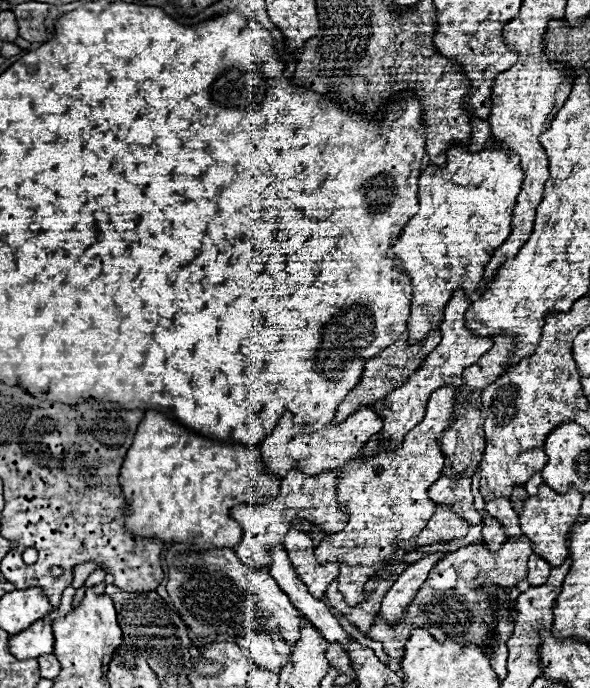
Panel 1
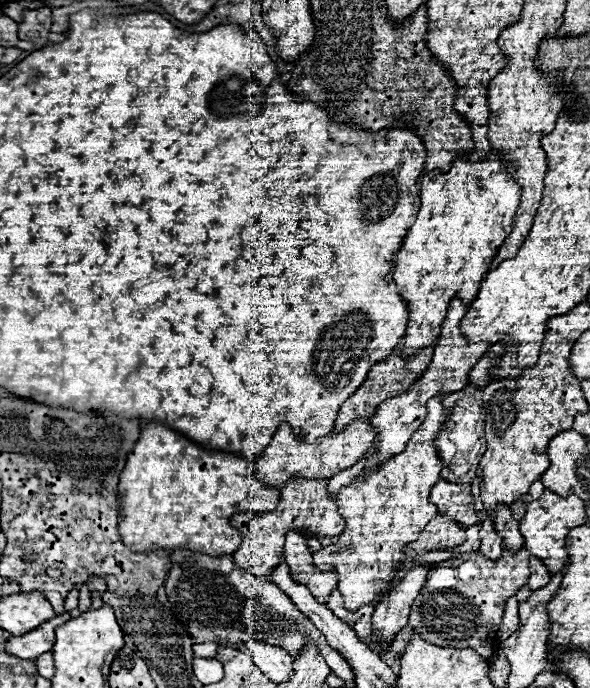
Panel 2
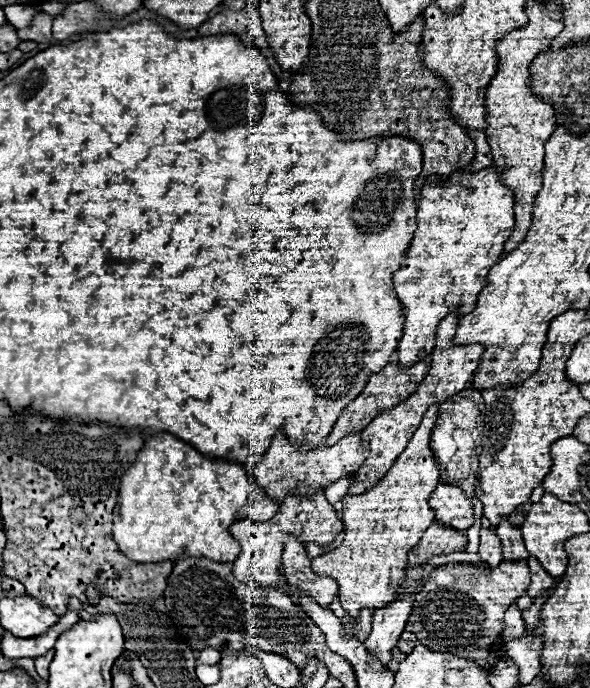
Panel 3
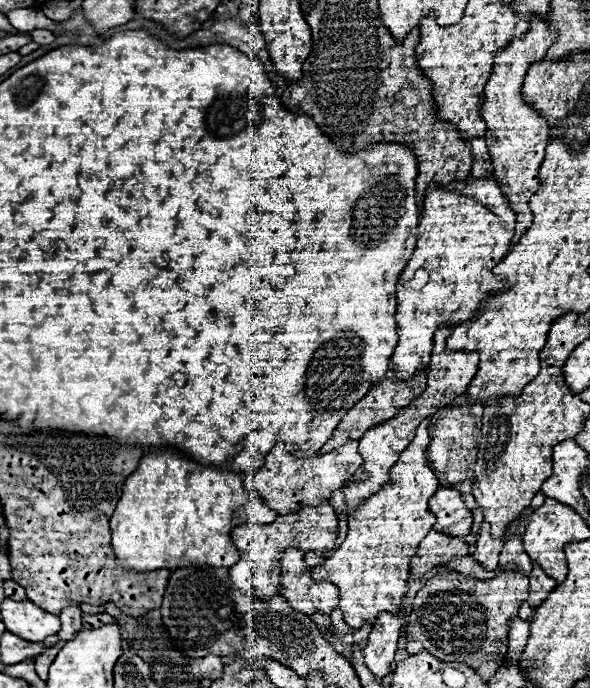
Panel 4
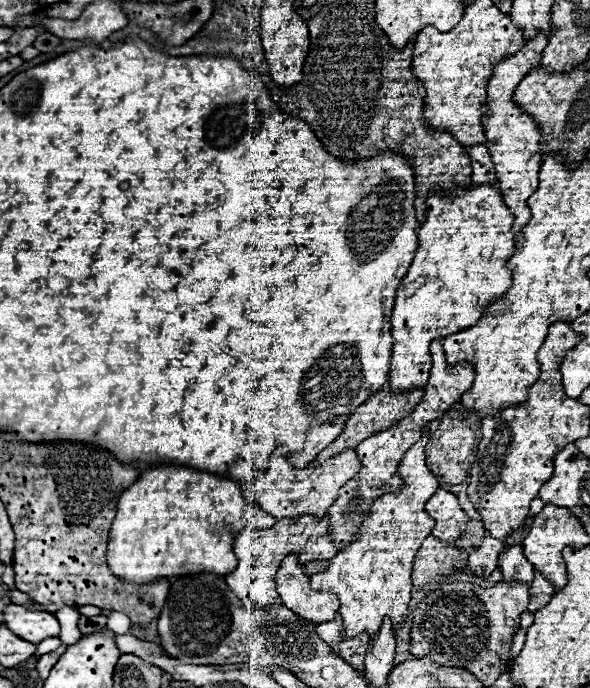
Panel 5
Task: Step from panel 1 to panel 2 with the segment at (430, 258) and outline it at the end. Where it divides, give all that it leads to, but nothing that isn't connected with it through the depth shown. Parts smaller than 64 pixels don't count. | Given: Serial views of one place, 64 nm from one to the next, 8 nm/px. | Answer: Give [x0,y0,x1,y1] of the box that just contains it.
[394,154,520,356]

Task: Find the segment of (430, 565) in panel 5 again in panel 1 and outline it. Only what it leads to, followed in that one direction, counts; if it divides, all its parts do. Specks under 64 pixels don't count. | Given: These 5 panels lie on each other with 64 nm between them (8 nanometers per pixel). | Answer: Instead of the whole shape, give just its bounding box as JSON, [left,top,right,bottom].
[400,506,470,552]

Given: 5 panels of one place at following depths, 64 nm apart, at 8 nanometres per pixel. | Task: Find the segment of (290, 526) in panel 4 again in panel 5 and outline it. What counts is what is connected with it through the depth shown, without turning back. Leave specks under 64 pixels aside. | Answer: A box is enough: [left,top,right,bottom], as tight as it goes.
[226,516,336,608]

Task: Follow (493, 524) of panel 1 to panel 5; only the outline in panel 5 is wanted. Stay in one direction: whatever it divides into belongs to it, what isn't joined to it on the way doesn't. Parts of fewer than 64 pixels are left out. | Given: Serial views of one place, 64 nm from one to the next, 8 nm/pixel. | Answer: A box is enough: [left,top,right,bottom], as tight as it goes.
[468,532,504,578]

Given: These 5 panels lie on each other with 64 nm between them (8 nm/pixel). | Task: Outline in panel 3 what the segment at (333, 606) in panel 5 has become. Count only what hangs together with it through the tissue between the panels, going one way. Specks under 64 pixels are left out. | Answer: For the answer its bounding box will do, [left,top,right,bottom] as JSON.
[282,538,338,608]

